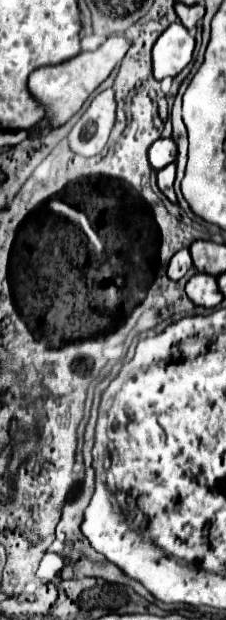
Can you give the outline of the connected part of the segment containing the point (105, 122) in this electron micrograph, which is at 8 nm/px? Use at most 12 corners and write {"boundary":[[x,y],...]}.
{"boundary":[[113,88],[99,92],[69,134],[79,156],[99,154],[115,124]]}

